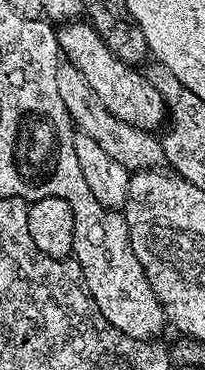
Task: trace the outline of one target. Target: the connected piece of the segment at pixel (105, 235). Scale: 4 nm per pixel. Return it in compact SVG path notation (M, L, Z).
M68 174L68 178L56 178L56 192L54 198L66 198L74 210L74 246L72 256L80 263L80 269L84 275L84 284L92 295L92 300L98 306L102 315L110 321L122 334L126 334L135 340L148 340L156 338L166 325L166 317L163 306L158 302L146 274L142 270L142 262L132 249L128 227L124 221L123 211L115 208L104 208L98 198L90 190L86 178L82 174Z

